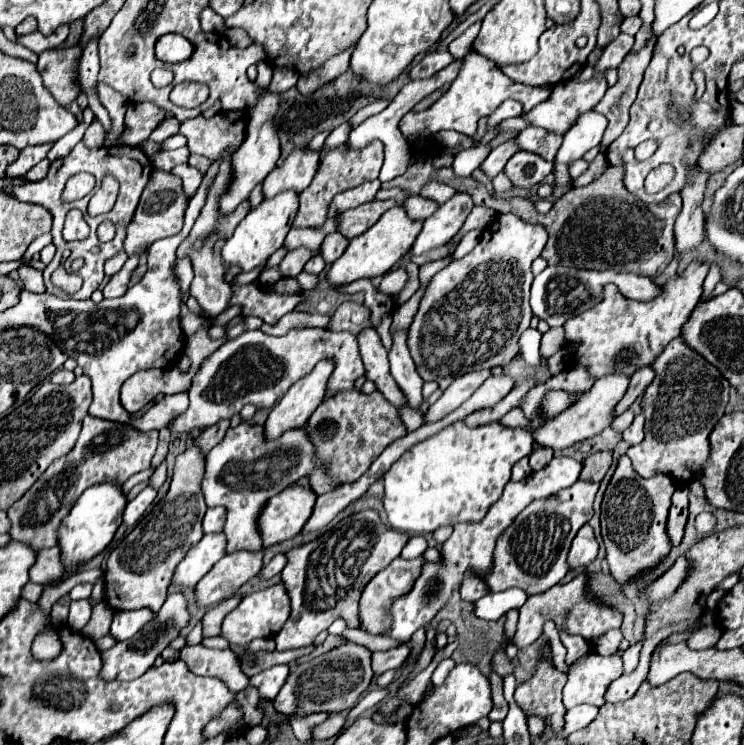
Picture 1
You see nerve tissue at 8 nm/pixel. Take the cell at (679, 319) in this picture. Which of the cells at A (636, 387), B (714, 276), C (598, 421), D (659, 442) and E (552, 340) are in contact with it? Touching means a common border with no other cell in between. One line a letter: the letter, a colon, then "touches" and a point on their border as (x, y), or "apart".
A: touches (639, 368)
B: touches (703, 281)
C: touches (613, 373)
D: touches (663, 348)
E: touches (565, 336)

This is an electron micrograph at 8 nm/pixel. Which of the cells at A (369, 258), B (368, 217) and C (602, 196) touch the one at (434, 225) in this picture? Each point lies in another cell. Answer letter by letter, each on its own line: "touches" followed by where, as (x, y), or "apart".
A: touches (416, 236)
B: apart
C: touches (468, 194)

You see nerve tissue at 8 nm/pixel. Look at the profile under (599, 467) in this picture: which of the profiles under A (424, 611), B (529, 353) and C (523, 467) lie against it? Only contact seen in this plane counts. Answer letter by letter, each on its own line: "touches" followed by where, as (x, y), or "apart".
A: touches (581, 468)
B: apart
C: apart

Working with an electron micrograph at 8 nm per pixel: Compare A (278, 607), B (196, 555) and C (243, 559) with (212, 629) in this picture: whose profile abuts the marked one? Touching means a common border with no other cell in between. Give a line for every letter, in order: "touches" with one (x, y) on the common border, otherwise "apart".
A: touches (227, 614)
B: apart
C: touches (220, 601)

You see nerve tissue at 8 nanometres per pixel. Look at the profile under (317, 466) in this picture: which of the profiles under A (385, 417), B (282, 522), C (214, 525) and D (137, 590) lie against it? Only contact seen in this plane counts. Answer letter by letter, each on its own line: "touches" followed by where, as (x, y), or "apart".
A: touches (320, 458)
B: touches (261, 512)
C: touches (225, 513)
D: touches (200, 483)

